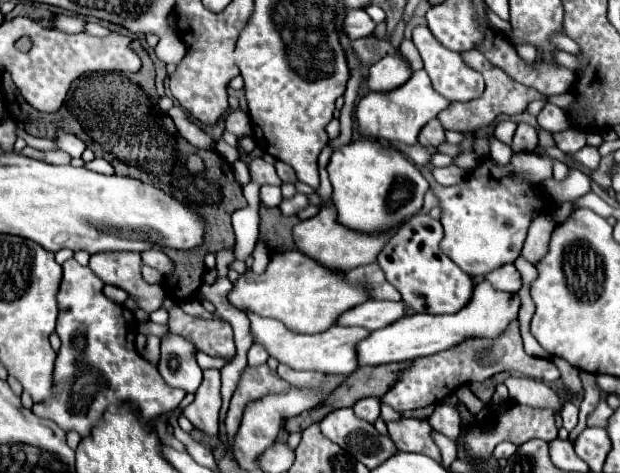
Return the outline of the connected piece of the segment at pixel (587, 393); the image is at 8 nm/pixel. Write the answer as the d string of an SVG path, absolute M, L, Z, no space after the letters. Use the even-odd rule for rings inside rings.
M579 371L579 375L581 375L581 383L583 383L583 401L579 405L579 423L569 433L571 443L575 443L575 439L581 435L581 431L587 427L587 415L593 413L593 409L597 407L597 401L601 399L601 393L603 393L595 381L595 375L591 375L587 371Z

